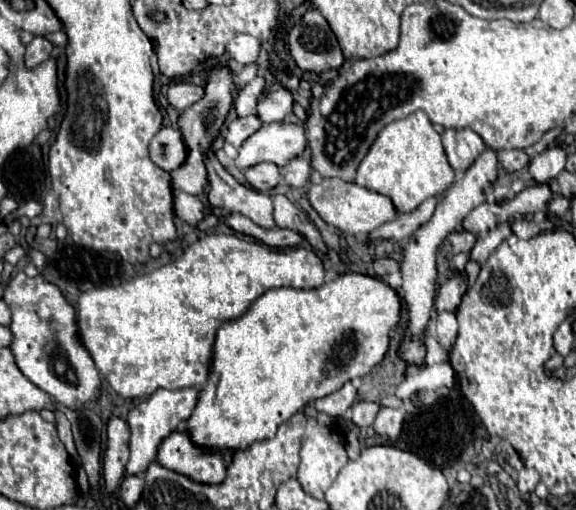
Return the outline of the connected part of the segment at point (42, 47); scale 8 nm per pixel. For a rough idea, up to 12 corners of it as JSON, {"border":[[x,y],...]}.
{"border":[[35,37],[27,45],[25,65],[37,67],[51,57],[53,43]]}

